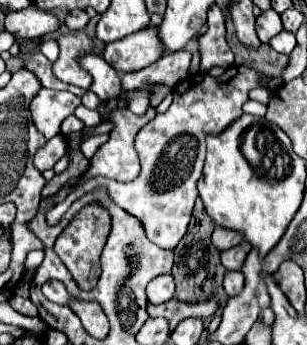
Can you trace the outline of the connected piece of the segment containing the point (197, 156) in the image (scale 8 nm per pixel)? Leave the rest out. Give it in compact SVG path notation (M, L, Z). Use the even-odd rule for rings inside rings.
M232 66L220 78L210 74L190 74L174 88L174 100L164 114L158 114L136 134L136 152L140 156L142 172L134 182L116 182L108 178L92 178L74 190L64 202L46 214L46 222L56 226L74 200L96 188L106 188L112 202L142 220L146 236L160 248L176 248L186 234L194 202L198 198L196 182L202 176L206 156L206 136L218 136L242 116L242 104L248 100L252 88L268 88L272 76L264 76L248 66Z

